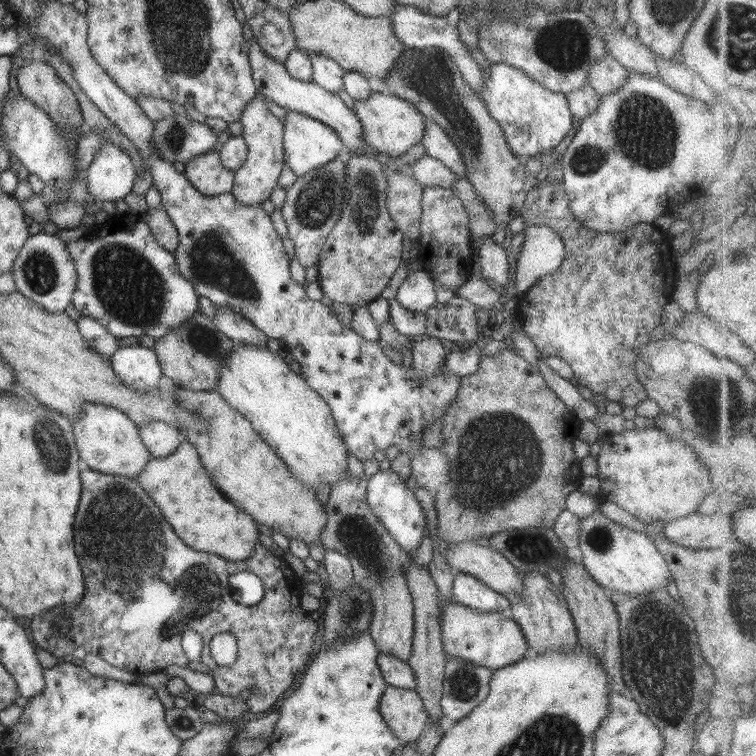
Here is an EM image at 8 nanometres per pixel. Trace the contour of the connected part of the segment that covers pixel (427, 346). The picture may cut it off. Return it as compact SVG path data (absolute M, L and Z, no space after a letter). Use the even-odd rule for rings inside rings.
M425 335L415 339L412 343L412 363L410 364L413 374L421 380L433 378L439 364L444 362L444 356L445 350L437 337Z

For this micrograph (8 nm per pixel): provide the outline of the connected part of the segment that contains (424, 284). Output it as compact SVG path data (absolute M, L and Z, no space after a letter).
M415 270L403 280L395 295L397 302L415 314L423 313L435 301L433 281L428 273Z

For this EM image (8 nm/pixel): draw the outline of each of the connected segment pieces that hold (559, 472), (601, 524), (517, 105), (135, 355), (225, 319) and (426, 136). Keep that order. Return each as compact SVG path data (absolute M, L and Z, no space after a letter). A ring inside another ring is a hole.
M509 349L498 355L482 355L477 370L460 377L459 389L441 421L443 445L439 449L447 456L449 476L447 488L432 494L440 554L450 545L475 543L479 538L489 539L509 529L554 526L555 519L564 510L567 496L578 490L583 478L572 449L579 422L549 390L538 368Z
M599 511L593 512L580 522L579 563L600 587L603 586L628 598L643 596L643 593L657 587L666 588L667 582L671 580L671 574L651 538L605 518Z
M491 63L481 70L483 86L479 88L478 94L489 115L501 128L506 145L515 157L540 156L545 150L557 146L571 130L572 114L564 95L543 88L513 66Z
M140 345L119 346L109 359L113 373L123 385L137 391L157 387L162 372L151 349Z
M214 305L215 316L212 318L215 328L230 338L235 343L243 345L257 345L265 347L267 344L266 337L260 330L257 330L247 319L239 317L233 313L231 307Z
M425 119L425 131L420 142L425 155L441 161L452 173L465 179L465 163L459 150L437 124Z

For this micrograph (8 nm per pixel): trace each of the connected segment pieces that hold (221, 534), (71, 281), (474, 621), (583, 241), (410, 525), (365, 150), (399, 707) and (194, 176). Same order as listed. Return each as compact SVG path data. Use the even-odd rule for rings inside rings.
M183 440L165 458L150 457L136 476L138 486L159 506L165 522L191 550L209 552L229 561L248 561L258 543L257 524L229 503L207 478L195 447Z
M39 232L29 235L12 264L15 290L38 304L45 312L63 313L69 306L75 291L76 273L74 262L65 250L65 242L56 235Z
M453 599L451 601L440 604L442 616L439 627L446 658L457 657L493 671L509 666L528 654L529 648L523 633L519 625L510 620L508 613L477 613L466 608L467 606L460 606Z
M543 176L537 179L533 188L529 190L527 196L523 203L523 210L519 214L523 221L524 227L529 227L529 225L545 225L549 227L553 232L559 235L559 238L564 244L565 256L563 257L563 262L561 266L557 267L557 270L553 271L549 275L543 275L537 282L530 286L523 293L523 300L529 302L526 307L519 307L517 304L516 323L520 330L523 330L523 334L533 342L535 350L537 352L537 357L546 358L547 356L557 356L561 358L563 362L566 362L571 368L573 373L573 378L581 386L585 386L587 390L591 390L592 394L601 394L605 397L607 402L616 402L622 408L625 406L635 407L638 402L648 398L643 386L639 384L637 380L637 372L635 372L635 361L637 360L637 355L641 345L644 345L649 341L649 333L655 326L660 324L660 316L662 314L663 306L670 302L671 295L674 289L674 284L676 278L678 277L680 267L673 259L673 252L670 250L669 237L661 232L659 229L654 228L650 223L647 224L637 224L637 230L629 230L629 232L611 232L611 233L600 233L599 231L587 229L585 225L581 225L571 210L568 207L568 198L563 190L563 182L559 181L556 184L552 184L546 181Z
M390 469L377 471L367 478L366 502L371 513L383 524L385 530L399 544L399 547L407 555L412 555L414 550L421 545L420 539L426 524L426 518L414 498L413 490L409 490L406 482Z
M253 38L249 41L249 44L248 62L258 95L269 102L274 102L286 111L295 111L322 122L330 130L333 130L348 154L373 154L370 153L370 148L364 143L361 124L357 121L357 116L345 106L336 94L327 92L312 81L301 82L295 78L290 78L284 65L270 60L259 48L259 45L254 42Z
M387 686L381 692L378 709L383 722L399 742L415 742L427 726L427 711L414 689Z
M214 149L189 159L185 163L184 176L195 190L208 197L231 192L234 171L221 164Z

